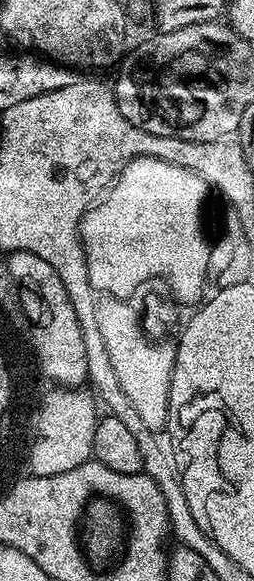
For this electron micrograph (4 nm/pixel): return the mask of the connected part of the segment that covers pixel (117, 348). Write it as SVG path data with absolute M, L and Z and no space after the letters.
M108 295L98 296L96 300L95 319L119 386L131 399L131 405L139 419L143 419L143 424L148 429L161 431L169 425L169 392L177 358L176 348L172 344L161 345L165 343L150 337L145 332L142 318L129 306L128 300Z

